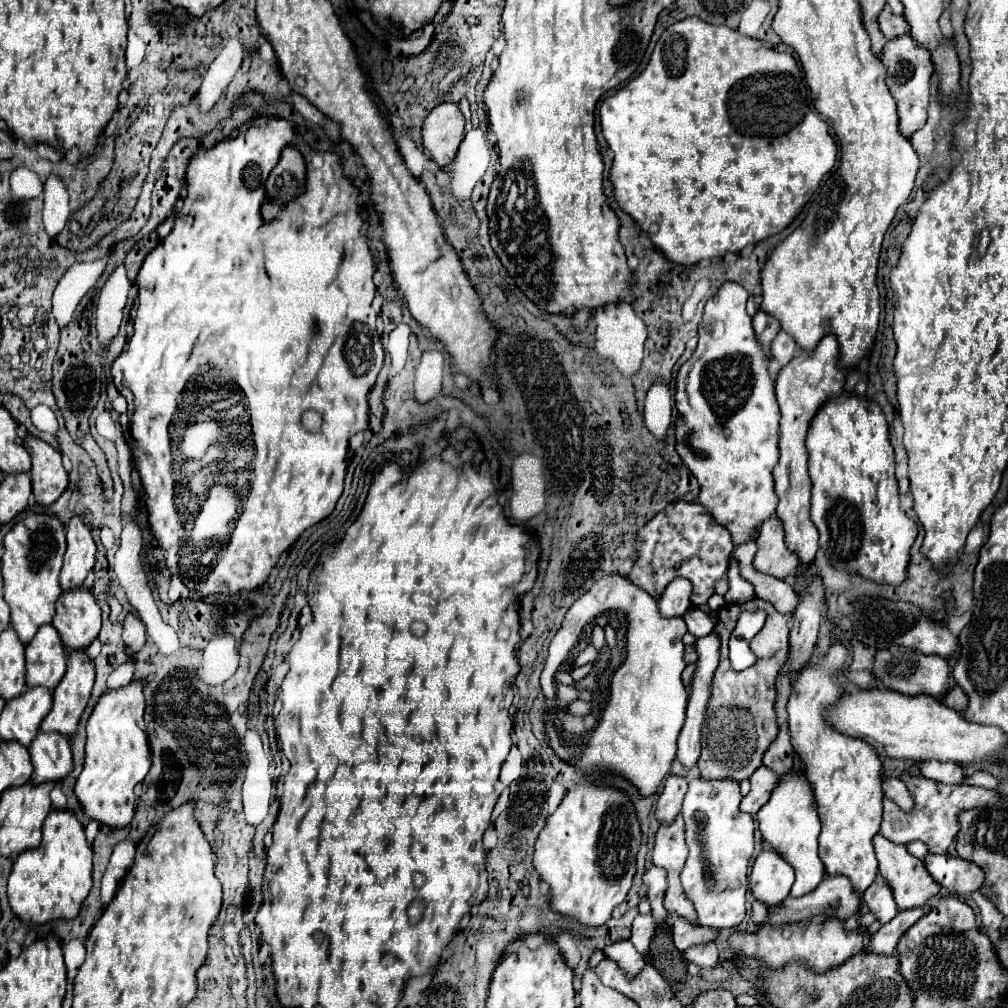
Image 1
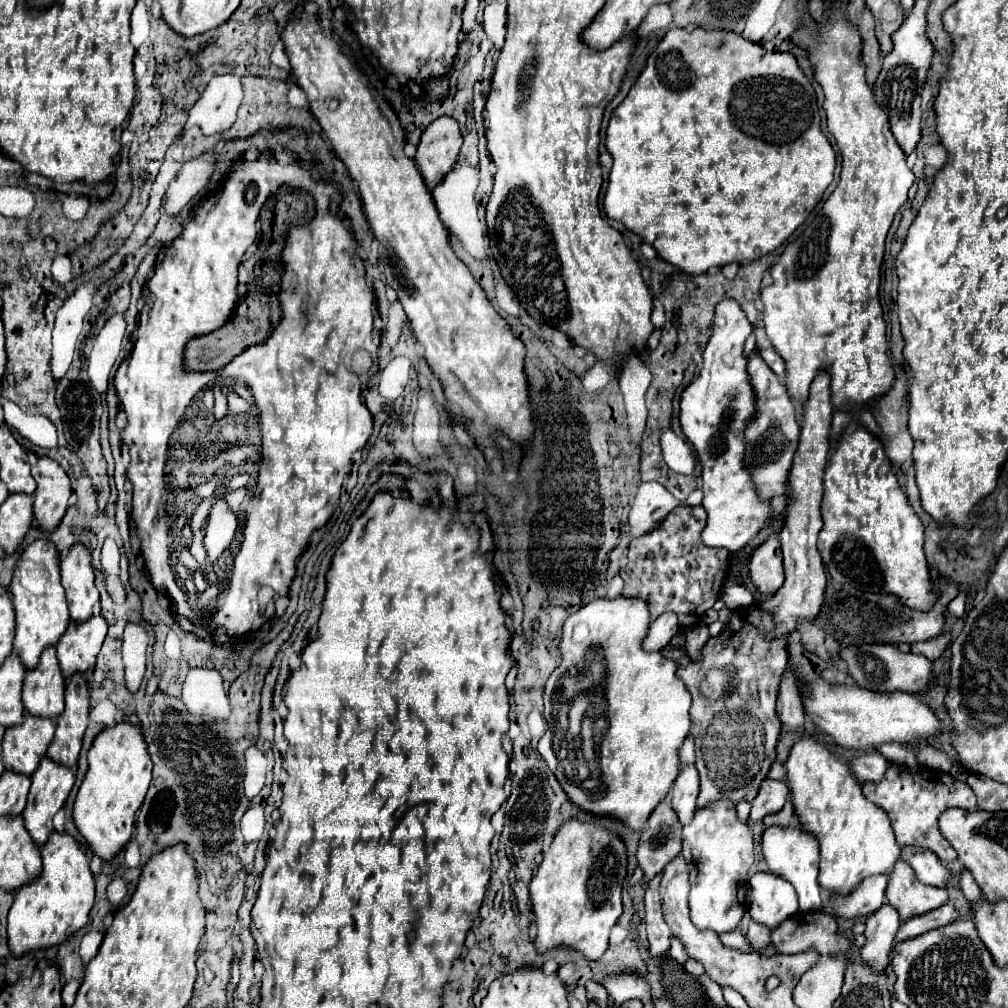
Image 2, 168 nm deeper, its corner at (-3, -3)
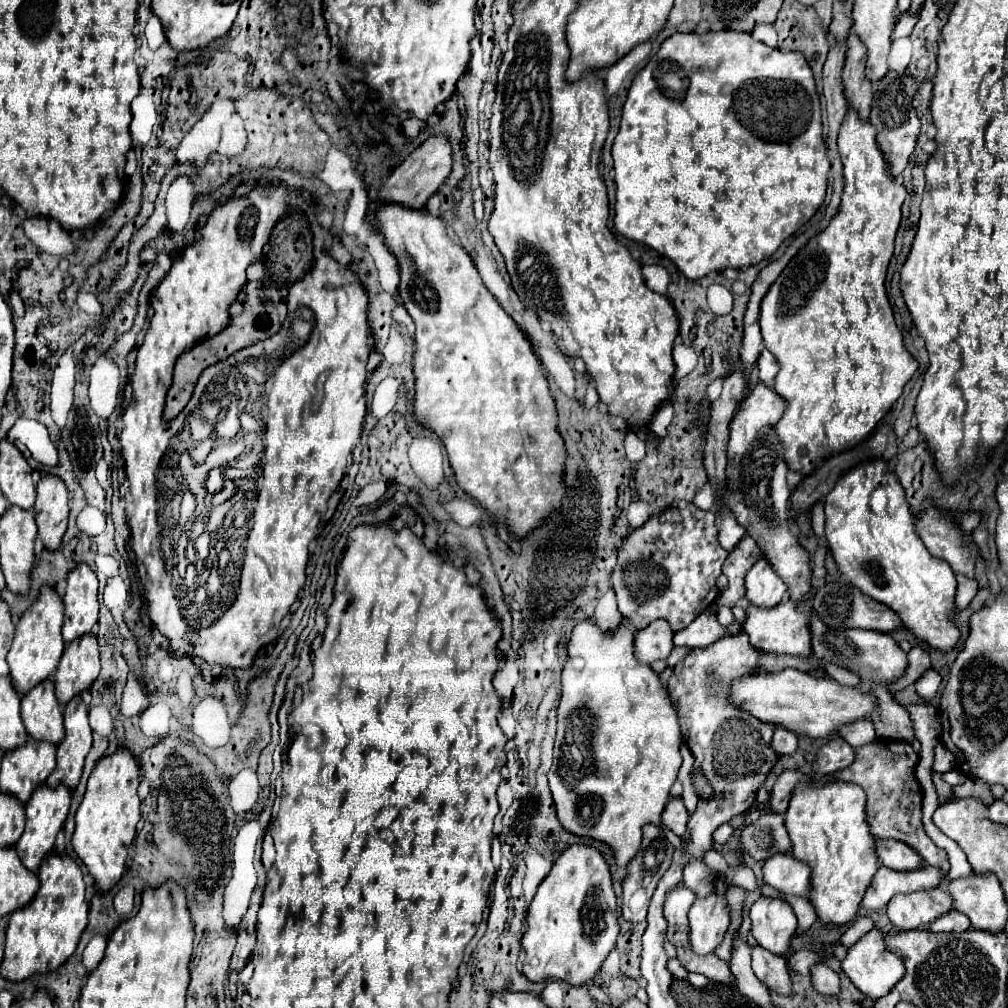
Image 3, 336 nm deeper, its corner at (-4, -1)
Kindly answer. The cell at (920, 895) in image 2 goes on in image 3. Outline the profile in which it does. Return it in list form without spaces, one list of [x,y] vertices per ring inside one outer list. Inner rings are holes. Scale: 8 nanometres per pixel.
[[[942,887],[894,895],[888,917],[896,929],[918,929],[952,909],[952,897]]]

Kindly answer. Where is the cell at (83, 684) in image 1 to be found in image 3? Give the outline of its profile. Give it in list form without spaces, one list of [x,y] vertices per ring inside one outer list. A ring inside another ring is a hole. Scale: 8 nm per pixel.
[[[80,695],[72,697],[64,705],[64,729],[66,735],[58,745],[56,769],[46,779],[48,785],[56,787],[58,783],[74,789],[80,781],[84,759],[92,747],[92,729],[88,725],[88,707]]]

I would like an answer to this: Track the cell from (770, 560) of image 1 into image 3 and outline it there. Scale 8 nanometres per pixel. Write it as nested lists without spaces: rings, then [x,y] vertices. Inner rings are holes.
[[[760,557],[746,575],[746,597],[758,607],[776,607],[786,595],[786,583],[776,575],[770,561]]]

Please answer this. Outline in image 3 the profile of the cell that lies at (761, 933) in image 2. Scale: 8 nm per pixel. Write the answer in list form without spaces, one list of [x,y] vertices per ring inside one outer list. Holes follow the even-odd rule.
[[[758,943],[752,947],[752,971],[772,991],[788,991],[788,971],[784,957],[772,955]]]

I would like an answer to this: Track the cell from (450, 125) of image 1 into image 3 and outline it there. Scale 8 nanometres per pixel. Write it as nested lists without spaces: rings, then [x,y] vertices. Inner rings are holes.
[[[436,135],[426,139],[418,149],[414,149],[402,165],[398,165],[390,177],[384,181],[380,187],[378,199],[382,201],[392,201],[392,203],[402,203],[414,209],[420,209],[426,205],[426,201],[438,191],[438,187],[448,179],[452,171],[452,145],[446,135]]]

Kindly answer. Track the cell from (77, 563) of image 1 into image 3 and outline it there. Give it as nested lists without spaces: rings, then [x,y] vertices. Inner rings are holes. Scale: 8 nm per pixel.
[[[78,563],[66,577],[64,641],[70,643],[92,631],[98,621],[98,579],[86,563]]]

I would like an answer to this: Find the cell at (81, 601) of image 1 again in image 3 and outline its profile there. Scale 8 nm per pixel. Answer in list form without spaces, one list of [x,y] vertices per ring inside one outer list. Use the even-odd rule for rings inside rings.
[[[90,633],[68,643],[54,675],[56,697],[60,699],[60,703],[68,703],[72,695],[78,695],[82,689],[88,689],[98,677],[98,673],[98,637]]]

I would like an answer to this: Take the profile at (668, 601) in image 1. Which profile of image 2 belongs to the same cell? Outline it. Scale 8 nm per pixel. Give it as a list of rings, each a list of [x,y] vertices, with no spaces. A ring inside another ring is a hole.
[[[663,613],[655,621],[651,621],[647,637],[643,641],[645,651],[661,651],[669,645],[671,637],[679,631],[677,627],[677,615],[675,613]]]

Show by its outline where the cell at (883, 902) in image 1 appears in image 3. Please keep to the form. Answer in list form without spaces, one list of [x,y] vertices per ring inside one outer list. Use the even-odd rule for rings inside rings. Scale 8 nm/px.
[[[870,929],[856,945],[850,947],[846,959],[842,961],[842,971],[852,979],[852,983],[868,997],[880,999],[884,997],[904,975],[904,963],[898,955],[892,955],[886,949],[884,943],[884,933],[880,929]]]

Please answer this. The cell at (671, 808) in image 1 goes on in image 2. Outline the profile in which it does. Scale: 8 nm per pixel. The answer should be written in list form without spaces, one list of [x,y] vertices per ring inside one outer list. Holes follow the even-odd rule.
[[[661,801],[639,837],[637,867],[643,871],[643,885],[665,869],[681,853],[681,825],[667,801]]]

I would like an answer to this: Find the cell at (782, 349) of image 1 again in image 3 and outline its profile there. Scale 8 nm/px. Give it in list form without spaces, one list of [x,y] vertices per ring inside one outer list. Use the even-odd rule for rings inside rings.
[[[762,347],[756,365],[758,365],[758,379],[764,381],[764,383],[768,383],[768,385],[772,385],[770,381],[774,381],[774,377],[776,377],[778,371],[780,371],[778,359],[776,359],[766,347]]]

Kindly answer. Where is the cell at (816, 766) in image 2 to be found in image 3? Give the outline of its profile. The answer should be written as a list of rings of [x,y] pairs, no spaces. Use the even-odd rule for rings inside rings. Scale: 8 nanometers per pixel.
[[[806,779],[796,783],[790,799],[790,807],[786,811],[786,829],[792,841],[792,853],[812,865],[812,895],[810,901],[816,907],[818,919],[822,925],[844,925],[854,921],[860,901],[870,885],[876,869],[880,869],[880,859],[876,855],[876,837],[870,833],[870,825],[866,821],[866,795],[860,787],[852,783],[844,783],[840,779],[832,779],[822,783],[820,779]]]

